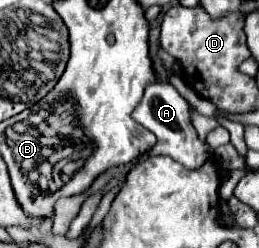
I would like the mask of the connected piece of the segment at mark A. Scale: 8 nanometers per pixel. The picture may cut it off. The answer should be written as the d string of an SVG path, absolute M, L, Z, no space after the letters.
M153 81L153 83L149 83L149 85L145 87L145 97L143 97L141 105L135 109L133 119L135 119L137 123L141 123L145 129L153 131L153 133L157 135L157 139L159 139L157 145L155 145L151 151L147 151L143 157L139 157L137 165L143 163L143 159L147 159L147 157L169 155L169 157L173 157L175 161L183 163L185 167L197 169L199 165L203 165L203 163L209 159L209 155L213 155L211 147L209 147L205 141L199 139L195 127L191 125L187 101L185 101L185 99L177 93L177 89L175 89L171 83L167 83L167 81Z

